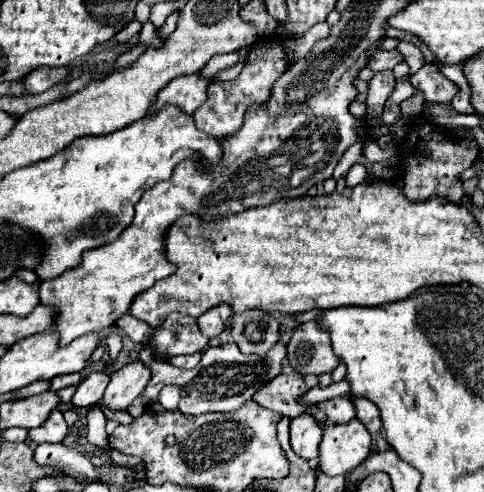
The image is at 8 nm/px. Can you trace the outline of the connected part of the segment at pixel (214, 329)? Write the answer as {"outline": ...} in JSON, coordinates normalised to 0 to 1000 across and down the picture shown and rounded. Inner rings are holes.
{"outline":[[[459,616],[455,624],[438,624],[438,632],[426,632],[421,640],[413,640],[405,652],[409,652],[413,673],[421,673],[421,681],[442,689],[467,669],[467,652],[475,640],[479,640],[479,628],[463,624]]]}

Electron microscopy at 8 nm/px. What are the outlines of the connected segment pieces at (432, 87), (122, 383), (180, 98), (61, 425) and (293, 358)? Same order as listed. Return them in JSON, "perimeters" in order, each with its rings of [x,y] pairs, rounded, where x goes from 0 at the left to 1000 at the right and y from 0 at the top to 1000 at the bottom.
{"perimeters":[[[[876,132],[864,148],[843,157],[851,177],[876,189],[876,201],[888,209],[926,209],[946,189],[946,177],[905,148],[901,132]]],[[[273,734],[248,754],[236,754],[215,799],[215,819],[236,835],[260,831],[281,807],[298,799],[310,762],[314,750],[302,746],[293,734]]],[[[413,148],[388,152],[388,157],[364,157],[355,161],[326,193],[322,209],[314,213],[310,230],[318,234],[343,213],[368,213],[384,230],[401,230],[421,205],[426,205],[426,177],[430,161],[421,161]]],[[[120,831],[103,839],[103,848],[74,872],[62,872],[62,892],[74,900],[128,900],[140,880],[140,864]]],[[[624,657],[595,697],[595,734],[624,762],[686,758],[702,730],[690,722],[682,681],[661,657]]]]}

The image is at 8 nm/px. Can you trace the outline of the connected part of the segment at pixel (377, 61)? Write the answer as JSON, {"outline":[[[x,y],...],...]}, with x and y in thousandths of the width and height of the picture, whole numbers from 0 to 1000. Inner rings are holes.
{"outline":[[[785,100],[785,104],[777,104],[777,108],[760,120],[760,136],[781,148],[781,144],[814,140],[826,124],[835,124],[835,116],[831,116],[826,104],[793,104],[793,100]]]}

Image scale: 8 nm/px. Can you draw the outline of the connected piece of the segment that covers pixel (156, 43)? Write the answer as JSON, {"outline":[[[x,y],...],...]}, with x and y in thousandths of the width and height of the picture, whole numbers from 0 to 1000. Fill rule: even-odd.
{"outline":[[[302,43],[289,63],[289,87],[306,91],[306,96],[335,96],[339,83],[331,75],[322,75],[322,67],[326,67],[326,59],[310,43]]]}

